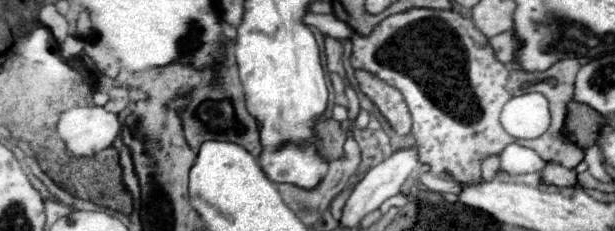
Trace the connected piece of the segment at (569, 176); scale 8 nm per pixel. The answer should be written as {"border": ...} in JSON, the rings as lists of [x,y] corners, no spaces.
{"border":[[[549,162],[543,172],[541,172],[541,180],[545,180],[545,184],[557,184],[558,187],[569,187],[577,183],[577,173],[573,169],[563,168],[559,164]]]}

